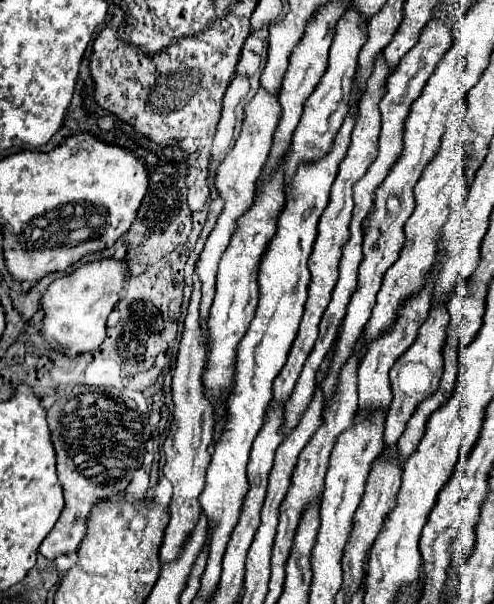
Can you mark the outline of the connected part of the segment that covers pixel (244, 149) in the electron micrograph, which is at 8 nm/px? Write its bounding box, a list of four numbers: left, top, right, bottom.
[197,86,281,324]

